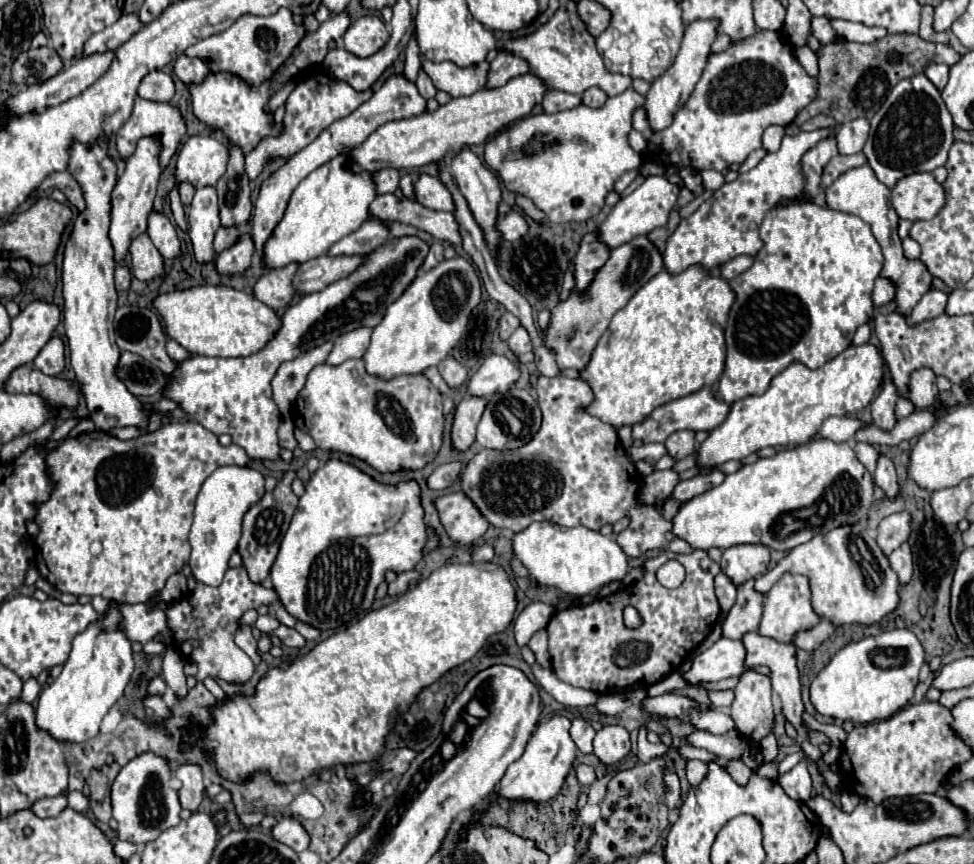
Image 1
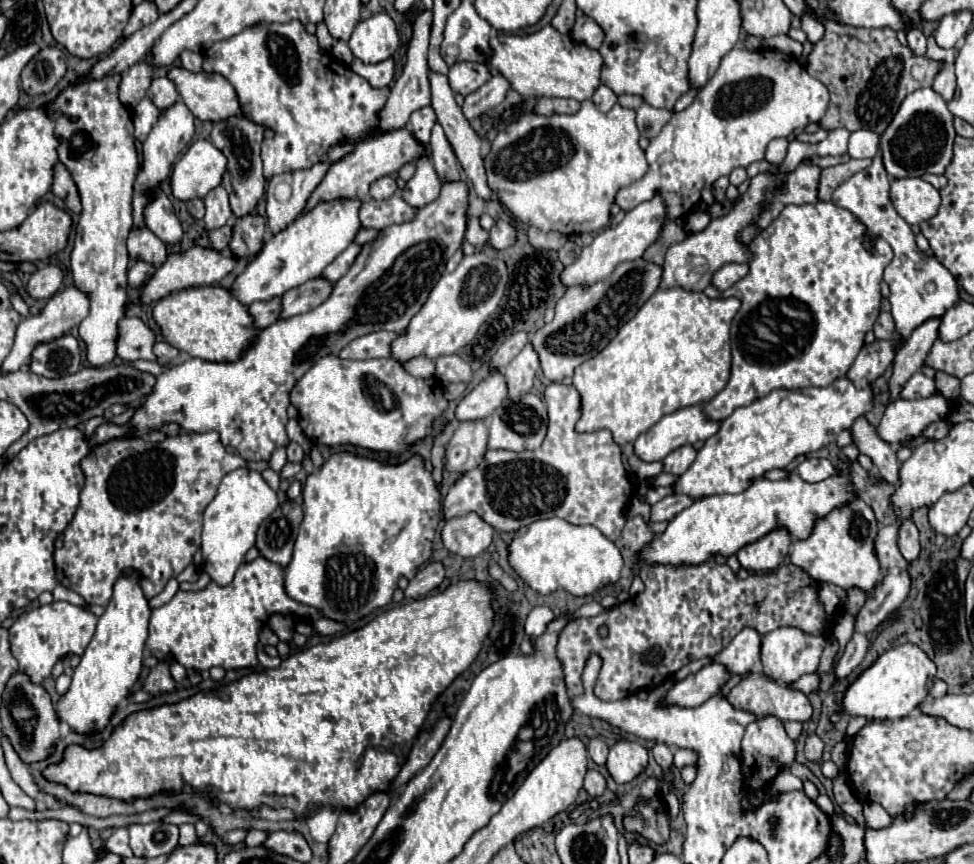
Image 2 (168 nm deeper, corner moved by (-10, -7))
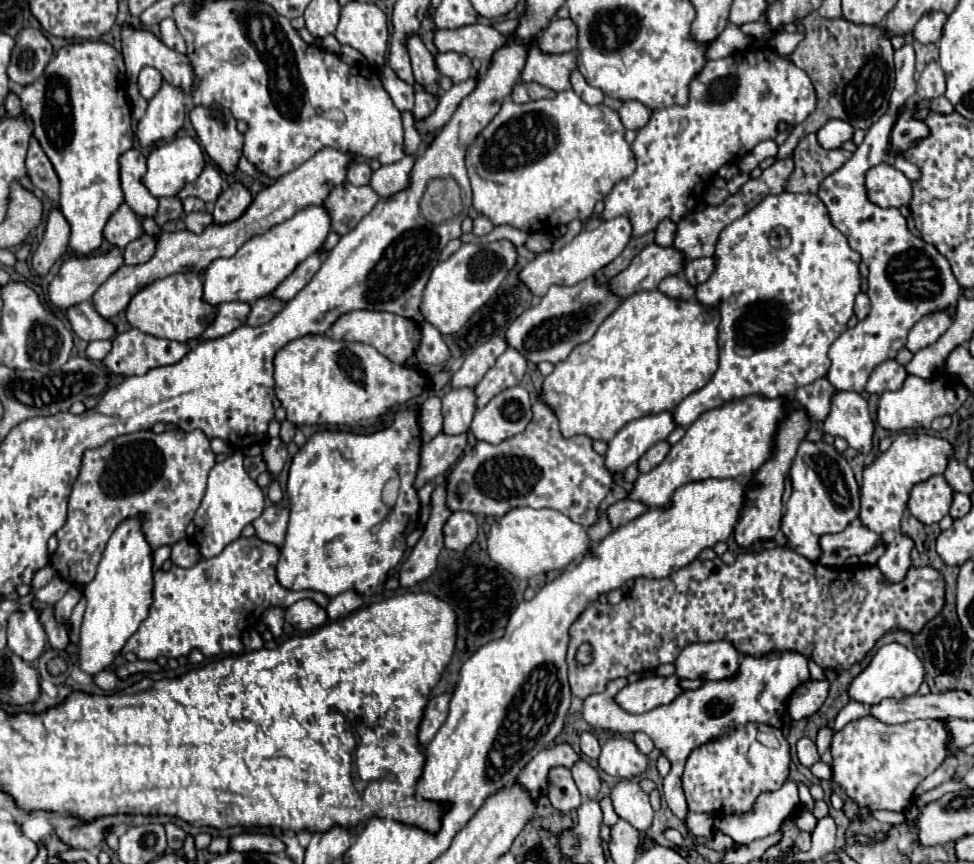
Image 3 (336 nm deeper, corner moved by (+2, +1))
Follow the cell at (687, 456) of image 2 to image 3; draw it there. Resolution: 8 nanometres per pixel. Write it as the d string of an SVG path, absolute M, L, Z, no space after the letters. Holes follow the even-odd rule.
M660 441L660 443L656 443L654 447L650 447L650 449L640 457L640 461L638 461L640 473L648 473L650 469L658 467L658 465L664 461L664 457L666 457L668 451L670 451L670 443L668 443L668 441Z

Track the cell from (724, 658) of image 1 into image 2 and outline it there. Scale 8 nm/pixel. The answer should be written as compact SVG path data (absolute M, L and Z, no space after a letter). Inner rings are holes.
M706 665L698 673L688 675L682 681L676 681L660 701L660 705L680 705L680 707L698 707L708 701L712 695L720 693L720 687L728 681L726 673L718 665Z

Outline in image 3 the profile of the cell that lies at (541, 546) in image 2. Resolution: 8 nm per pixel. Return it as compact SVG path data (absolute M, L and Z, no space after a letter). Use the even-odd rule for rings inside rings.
M522 507L522 509L512 509L508 511L502 519L496 519L490 533L488 533L488 553L494 563L504 567L508 573L512 573L518 579L530 579L540 573L550 573L550 571L562 571L570 567L572 563L578 563L582 557L592 553L592 541L588 537L586 527L574 523L570 517L558 513L556 509L532 509L532 507Z

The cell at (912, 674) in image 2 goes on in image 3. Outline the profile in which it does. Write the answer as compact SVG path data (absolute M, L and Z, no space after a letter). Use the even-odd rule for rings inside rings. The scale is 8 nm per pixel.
M888 643L888 645L882 645L874 653L870 665L852 679L852 683L848 687L848 695L850 695L850 699L854 699L858 703L878 705L886 697L902 699L906 695L916 693L922 681L924 681L924 667L922 667L922 661L918 659L918 655L900 643Z

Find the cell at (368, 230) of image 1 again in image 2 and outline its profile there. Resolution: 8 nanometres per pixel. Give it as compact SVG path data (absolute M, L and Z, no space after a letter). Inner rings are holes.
M348 245L322 273L320 273L320 277L322 279L326 279L326 281L338 281L338 277L342 277L342 273L346 273L346 269L350 269L350 265L354 263L354 257L358 255L358 249L360 249L360 245Z

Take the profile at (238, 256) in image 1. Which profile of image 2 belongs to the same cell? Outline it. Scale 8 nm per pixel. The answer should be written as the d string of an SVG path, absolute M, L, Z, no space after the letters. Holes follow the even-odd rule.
M248 213L244 217L238 217L232 231L230 251L238 259L250 259L262 247L264 229L266 229L266 221L258 213Z

